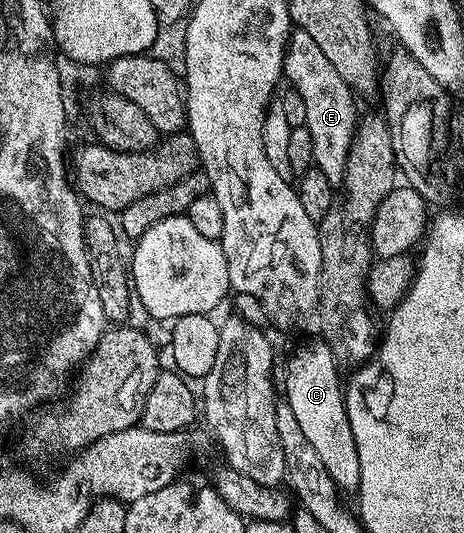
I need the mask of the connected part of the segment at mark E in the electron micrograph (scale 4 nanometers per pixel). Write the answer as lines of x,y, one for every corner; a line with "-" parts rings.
294,28
285,45
285,67
283,77
290,81
292,88
303,99
307,106
307,119
303,128
311,131
311,147
313,148
313,164
334,187
340,186
345,170
345,160
349,154
349,145
357,130
359,112
355,94
347,83
343,83
343,75
331,67
327,55
307,35
307,31

